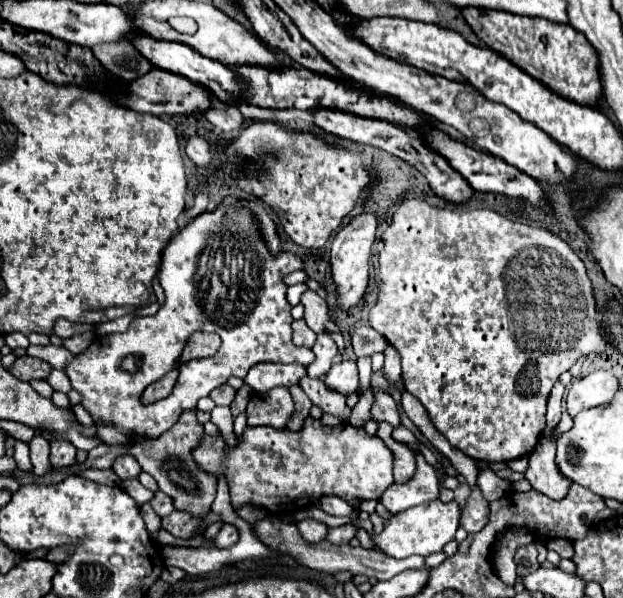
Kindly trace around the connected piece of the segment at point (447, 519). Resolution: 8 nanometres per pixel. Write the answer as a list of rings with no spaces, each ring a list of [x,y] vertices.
[[[436,499],[430,503],[420,503],[420,505],[414,505],[406,511],[392,515],[388,523],[384,525],[382,533],[374,535],[374,543],[378,551],[394,559],[404,559],[410,555],[428,557],[432,553],[442,551],[442,547],[454,539],[454,533],[458,529],[458,519],[460,519],[460,509],[454,501],[442,503],[440,499]]]

